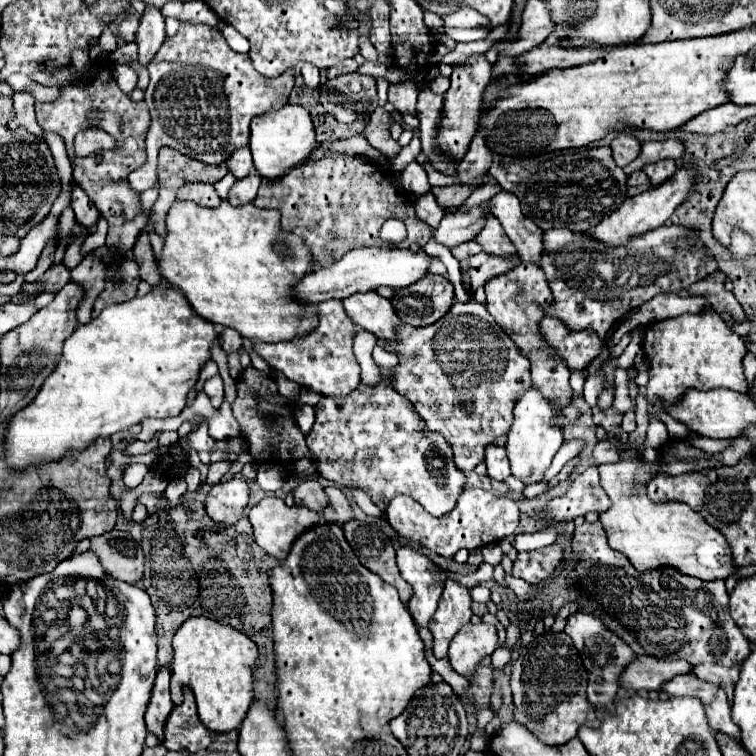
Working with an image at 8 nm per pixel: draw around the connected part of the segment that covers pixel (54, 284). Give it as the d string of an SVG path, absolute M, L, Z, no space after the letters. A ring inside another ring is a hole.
M57 265L57 267L51 267L39 283L35 285L43 285L43 291L53 291L57 293L65 283L69 281L69 269L65 265Z

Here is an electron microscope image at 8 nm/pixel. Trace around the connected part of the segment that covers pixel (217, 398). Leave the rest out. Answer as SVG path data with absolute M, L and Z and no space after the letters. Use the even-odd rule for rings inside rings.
M215 375L215 377L207 379L203 389L205 389L207 397L211 399L211 405L213 405L215 409L217 409L217 407L221 407L221 403L223 403L223 381L221 381L221 377L219 377L219 375Z

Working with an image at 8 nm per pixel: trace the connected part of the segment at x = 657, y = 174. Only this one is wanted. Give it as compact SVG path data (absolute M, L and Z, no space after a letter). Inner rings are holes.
M665 159L665 161L659 161L659 163L647 165L643 171L645 171L645 175L649 177L651 187L657 187L657 185L665 183L669 177L673 177L675 169L677 169L677 167L675 167L675 161L673 161L673 159Z

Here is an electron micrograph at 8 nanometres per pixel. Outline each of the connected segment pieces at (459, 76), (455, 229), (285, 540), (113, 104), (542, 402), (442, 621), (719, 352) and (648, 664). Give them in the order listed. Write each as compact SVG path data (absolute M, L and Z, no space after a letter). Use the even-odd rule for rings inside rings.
M471 55L469 65L457 65L451 75L451 89L445 93L445 117L441 117L441 129L437 129L437 151L453 153L457 161L469 149L469 141L473 133L477 133L477 121L481 117L483 107L483 91L491 81L491 63L485 61L483 55Z
M485 203L469 211L447 211L441 219L441 225L435 229L435 241L445 247L473 241L483 225L481 213L489 213L489 209L485 209Z
M265 497L259 505L249 509L249 521L251 521L253 531L255 531L255 541L269 555L273 555L279 561L285 561L285 557L289 555L291 543L301 533L305 533L305 529L309 529L309 525L319 525L319 515L313 513L311 509L305 509L305 507L297 507L297 505L287 507L285 501L279 499L279 497Z
M105 71L107 75L101 75L97 79L89 79L87 83L81 85L67 85L61 89L61 97L55 103L37 103L35 113L37 121L43 129L53 131L63 137L67 145L69 159L73 163L73 177L77 185L89 195L89 199L97 205L101 211L101 217L107 219L109 223L109 233L107 233L107 245L113 249L115 255L125 257L141 235L145 231L149 215L145 213L139 193L133 191L131 187L123 187L127 183L127 175L135 169L139 169L145 161L145 135L149 129L149 111L145 101L135 103L125 95L121 89L117 89L117 83L111 77L111 71ZM97 127L107 133L111 133L117 139L117 151L103 151L101 163L95 163L95 155L89 157L77 157L73 149L73 137L81 129Z
M533 387L515 405L515 421L507 433L509 441L505 449L511 463L511 475L521 479L525 485L543 481L545 471L551 465L551 459L555 457L555 453L563 443L563 431L557 427L551 427L553 415L557 415L553 405L547 399L543 399L543 395Z
M447 579L445 581L445 589L443 589L443 597L439 601L439 607L435 611L435 617L429 621L429 631L433 635L433 653L437 659L443 659L447 657L447 649L449 649L449 643L453 639L453 635L465 625L469 623L471 619L471 595L469 595L469 589L453 579Z
M699 313L699 315L679 315L673 319L665 319L659 323L651 323L645 329L645 341L643 341L643 351L651 363L649 367L649 383L647 383L647 401L655 403L655 399L661 399L663 403L677 403L689 389L699 389L699 391L709 391L717 387L733 389L739 393L747 393L747 383L743 377L743 357L747 355L747 347L739 335L735 335L729 325L717 315L717 313Z
M639 655L637 661L629 663L629 669L621 673L621 687L635 691L659 691L659 687L679 673L691 673L687 661L655 659L651 655Z

